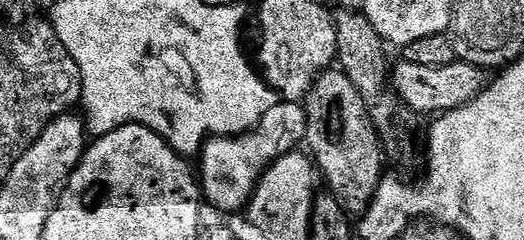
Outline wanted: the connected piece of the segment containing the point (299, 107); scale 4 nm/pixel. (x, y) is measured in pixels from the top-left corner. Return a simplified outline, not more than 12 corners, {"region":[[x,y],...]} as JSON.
{"region":[[277,102],[242,134],[212,135],[201,192],[246,209],[263,173],[306,135],[306,107]]}

